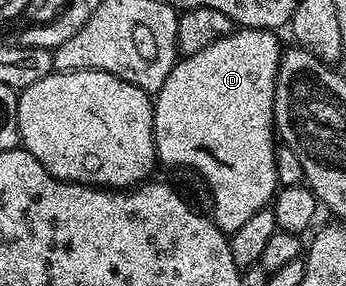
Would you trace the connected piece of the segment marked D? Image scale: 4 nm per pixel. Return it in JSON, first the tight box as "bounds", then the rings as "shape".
{"bounds":[153,27,283,234],"shape":[[[238,27],[236,30],[227,33],[223,38],[211,42],[211,46],[203,46],[203,50],[199,50],[199,54],[181,56],[177,65],[171,70],[171,74],[167,74],[167,82],[163,82],[163,86],[155,93],[155,99],[153,100],[153,137],[156,140],[158,161],[162,165],[174,164],[177,168],[194,168],[209,183],[209,188],[213,191],[211,219],[226,234],[232,234],[235,230],[239,230],[239,226],[245,225],[247,218],[251,218],[251,214],[270,207],[273,197],[279,191],[276,174],[278,145],[273,144],[273,120],[275,121],[273,88],[277,84],[277,71],[281,65],[283,44],[277,41],[277,36],[276,31],[268,28]]]}

